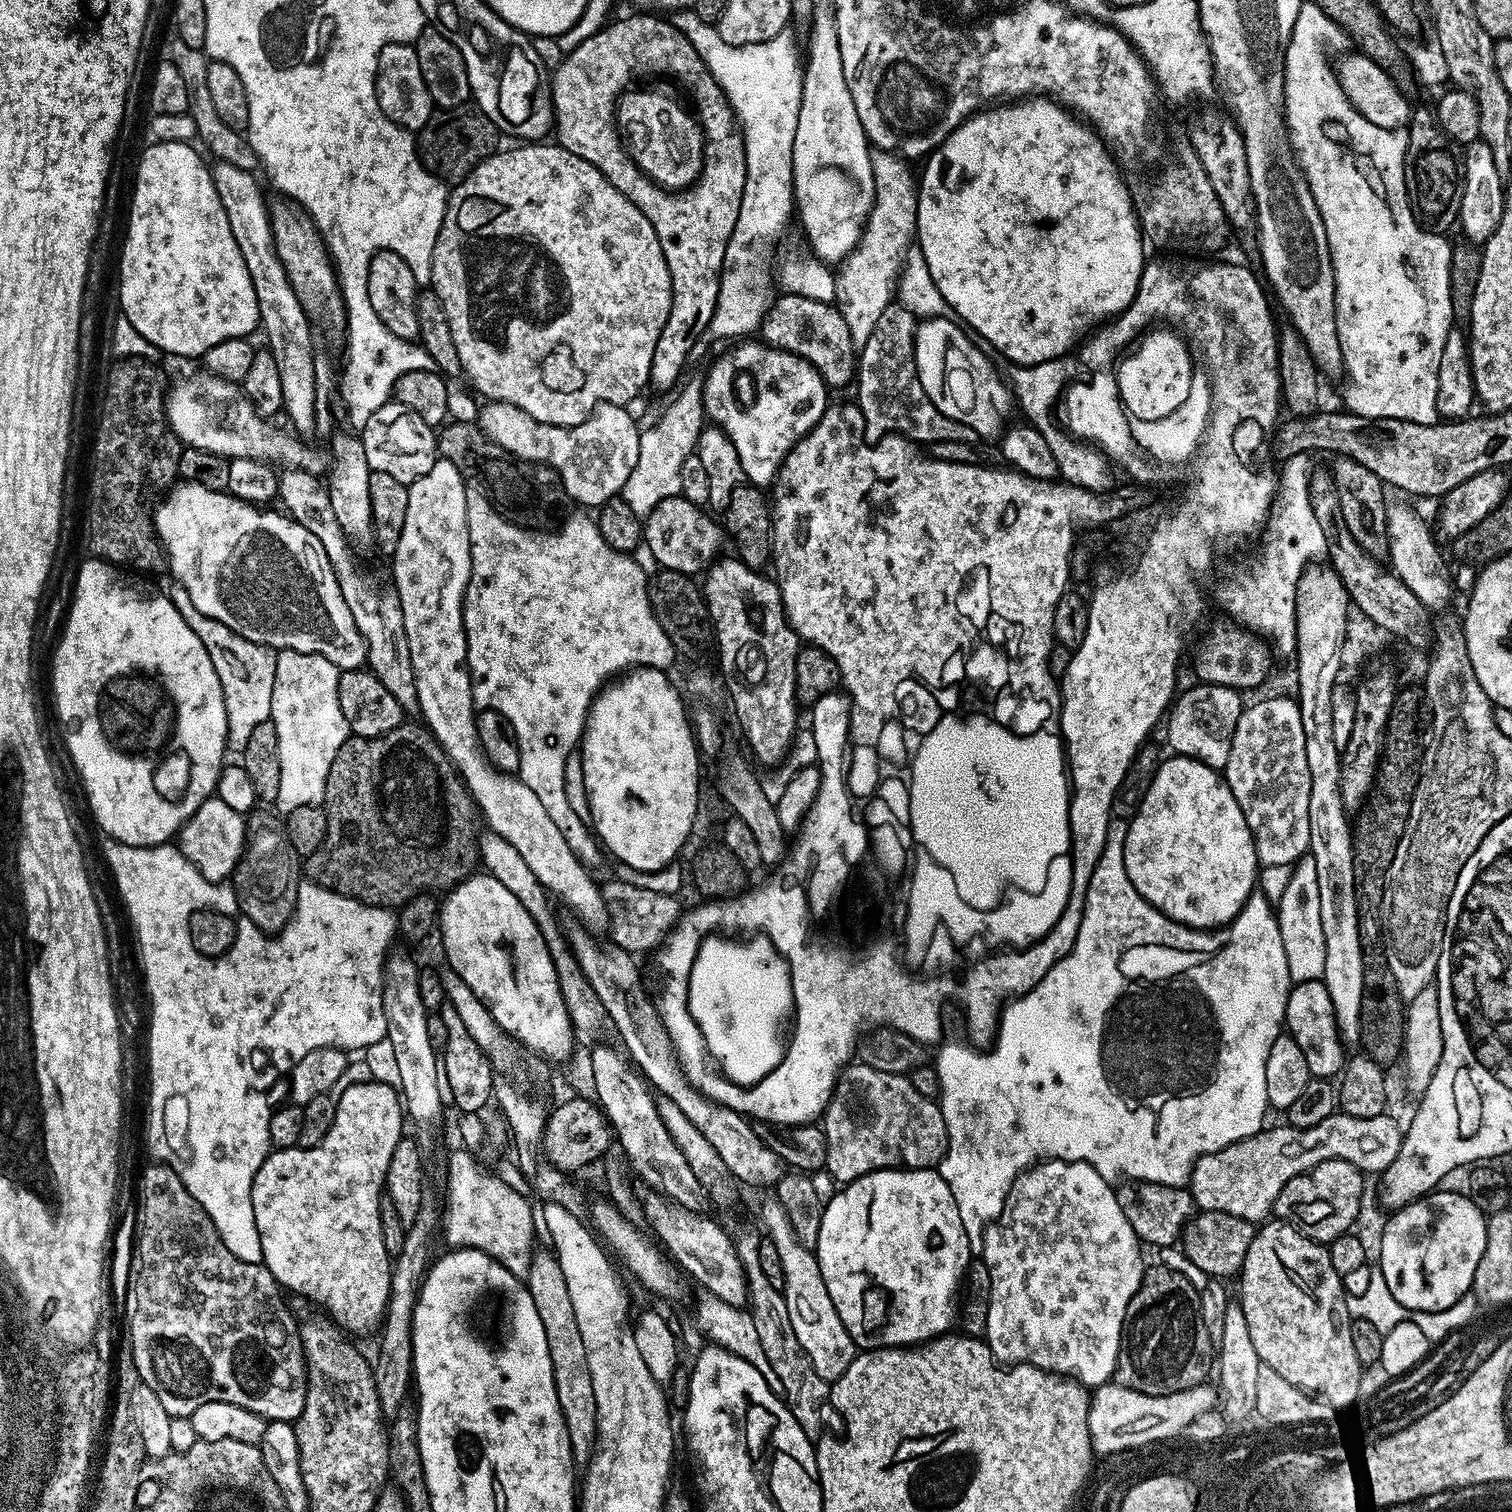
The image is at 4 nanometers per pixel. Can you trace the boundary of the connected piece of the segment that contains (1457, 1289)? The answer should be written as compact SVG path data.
M1433 1191L1415 1204L1399 1209L1400 1221L1393 1228L1386 1229L1380 1240L1379 1271L1385 1273L1386 1284L1390 1286L1394 1298L1398 1298L1398 1302L1409 1313L1416 1312L1412 1314L1446 1311L1458 1303L1475 1285L1476 1271L1482 1262L1484 1251L1488 1249L1490 1224L1484 1221L1487 1220L1485 1213L1463 1191L1444 1191Z

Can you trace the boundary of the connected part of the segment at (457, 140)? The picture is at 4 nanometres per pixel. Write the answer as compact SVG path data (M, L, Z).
M441 108L433 111L426 126L422 126L420 131L415 133L416 154L421 164L438 179L459 182L470 175L487 156L497 151L496 136L498 137L498 129L481 108Z

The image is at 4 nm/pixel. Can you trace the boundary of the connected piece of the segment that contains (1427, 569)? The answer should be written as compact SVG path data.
M1388 504L1388 551L1391 571L1400 577L1432 614L1440 614L1452 600L1452 572L1426 525L1408 504Z

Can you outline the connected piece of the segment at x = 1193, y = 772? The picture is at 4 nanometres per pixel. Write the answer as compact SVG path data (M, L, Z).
M1175 754L1161 759L1159 768L1147 781L1144 797L1140 800L1140 805L1136 808L1136 813L1128 820L1128 833L1124 839L1124 857L1126 858L1126 874L1130 874L1130 882L1134 882L1134 888L1162 914L1166 914L1170 919L1185 924L1191 928L1202 928L1205 930L1215 930L1229 924L1235 916L1244 909L1245 902L1254 894L1252 888L1256 884L1256 843L1252 837L1250 826L1246 822L1246 814L1242 814L1242 806L1238 806L1238 798L1230 790L1227 780L1217 769L1206 766L1202 762L1192 760L1188 756L1178 756Z

